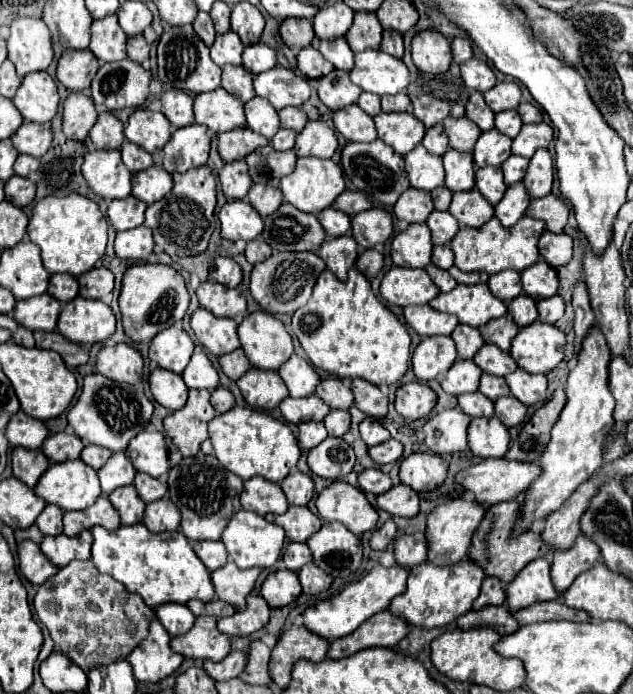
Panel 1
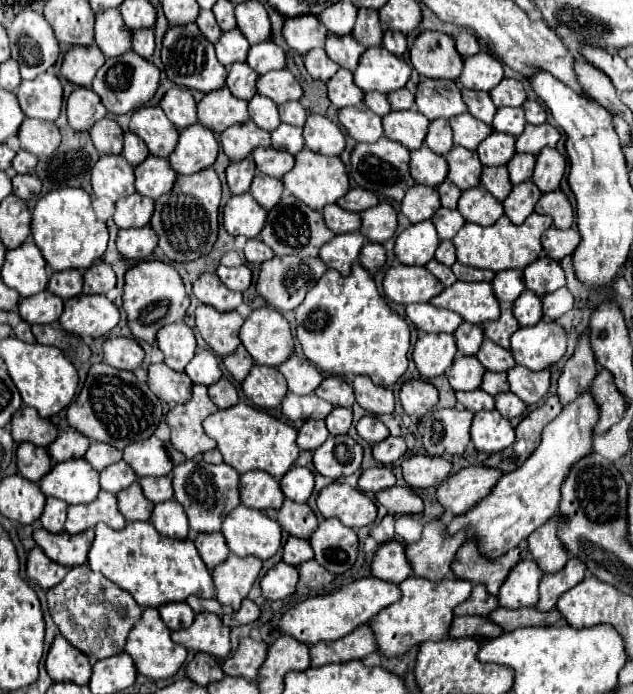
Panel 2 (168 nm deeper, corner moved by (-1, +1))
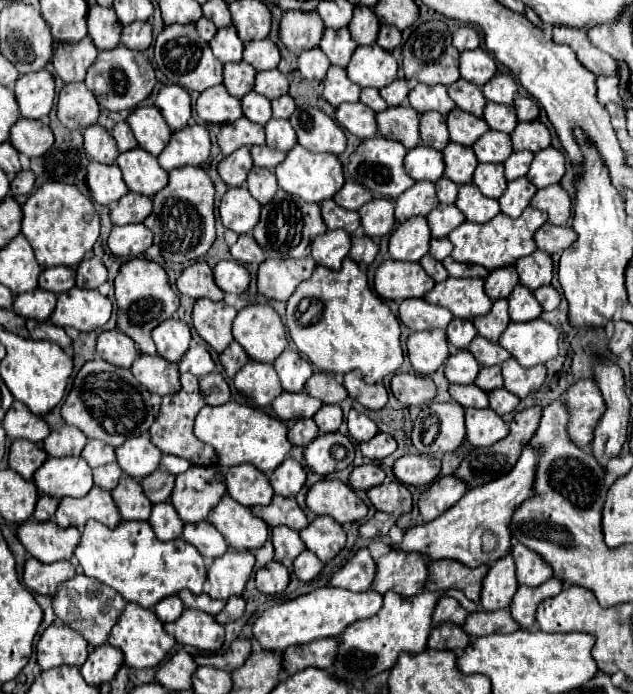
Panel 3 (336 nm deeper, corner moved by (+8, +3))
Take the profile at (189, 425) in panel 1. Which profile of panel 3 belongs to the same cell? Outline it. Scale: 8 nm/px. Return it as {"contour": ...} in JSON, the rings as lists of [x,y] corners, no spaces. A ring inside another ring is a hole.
{"contour":[[[184,373],[180,377],[180,391],[174,393],[174,395],[166,395],[162,399],[162,407],[160,407],[160,413],[156,417],[156,421],[152,423],[150,427],[150,439],[152,443],[162,451],[162,453],[172,453],[172,455],[178,455],[178,457],[184,457],[188,459],[190,463],[194,465],[216,465],[218,459],[214,455],[214,447],[202,443],[196,435],[194,435],[194,417],[196,413],[206,405],[204,399],[200,397],[200,389],[198,389],[198,379],[190,373]]]}

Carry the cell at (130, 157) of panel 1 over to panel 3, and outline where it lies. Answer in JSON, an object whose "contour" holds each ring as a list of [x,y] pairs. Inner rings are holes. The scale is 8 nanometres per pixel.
{"contour":[[[122,121],[122,123],[116,123],[116,127],[112,129],[112,135],[114,135],[116,143],[118,143],[118,149],[120,149],[120,153],[124,153],[124,151],[130,151],[130,149],[138,147],[138,143],[136,143],[136,137],[132,135],[132,131],[130,131],[130,127],[128,127],[128,123],[126,123],[126,121]]]}

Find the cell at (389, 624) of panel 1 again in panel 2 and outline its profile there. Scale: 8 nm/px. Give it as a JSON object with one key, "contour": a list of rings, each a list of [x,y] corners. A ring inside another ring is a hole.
{"contour":[[[361,625],[355,633],[341,637],[339,641],[323,641],[309,647],[311,665],[321,667],[327,663],[347,663],[353,659],[365,659],[375,653],[375,637],[369,625]]]}

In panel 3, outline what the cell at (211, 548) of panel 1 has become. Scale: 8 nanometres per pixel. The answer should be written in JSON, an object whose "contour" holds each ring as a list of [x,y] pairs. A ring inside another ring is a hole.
{"contour":[[[210,521],[184,525],[182,539],[192,543],[206,561],[212,561],[212,559],[224,555],[226,549],[228,549],[224,537],[216,531],[216,527]]]}

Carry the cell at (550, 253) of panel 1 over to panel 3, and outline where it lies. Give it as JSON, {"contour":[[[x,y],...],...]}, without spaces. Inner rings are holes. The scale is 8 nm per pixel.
{"contour":[[[544,223],[544,227],[540,227],[534,235],[536,245],[540,251],[544,253],[562,253],[566,247],[570,247],[576,239],[576,233],[572,231],[572,227],[556,227],[552,223]],[[552,247],[552,249],[546,249]]]}

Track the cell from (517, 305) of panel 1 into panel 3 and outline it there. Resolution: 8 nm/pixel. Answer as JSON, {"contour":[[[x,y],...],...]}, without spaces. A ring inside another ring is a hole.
{"contour":[[[516,285],[514,291],[508,297],[510,303],[510,319],[512,321],[530,321],[540,317],[542,307],[540,303],[534,299],[532,291],[526,289],[524,285]]]}

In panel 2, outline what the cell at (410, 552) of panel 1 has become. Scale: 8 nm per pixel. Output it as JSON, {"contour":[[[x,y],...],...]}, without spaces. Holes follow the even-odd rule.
{"contour":[[[389,541],[381,545],[371,561],[371,577],[399,585],[411,575],[411,565],[405,559],[405,545]]]}

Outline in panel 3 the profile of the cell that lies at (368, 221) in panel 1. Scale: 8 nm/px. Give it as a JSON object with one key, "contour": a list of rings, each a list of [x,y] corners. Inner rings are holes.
{"contour":[[[372,199],[362,205],[358,213],[364,233],[374,241],[394,229],[394,203],[390,199]]]}

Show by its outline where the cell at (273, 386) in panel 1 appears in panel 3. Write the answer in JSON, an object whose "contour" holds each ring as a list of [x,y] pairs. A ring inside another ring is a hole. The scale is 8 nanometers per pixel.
{"contour":[[[250,361],[236,373],[234,387],[258,407],[272,403],[282,393],[274,367],[258,361]]]}

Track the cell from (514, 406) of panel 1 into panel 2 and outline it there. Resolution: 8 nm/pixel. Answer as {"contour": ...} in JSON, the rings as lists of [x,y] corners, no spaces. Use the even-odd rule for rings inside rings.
{"contour":[[[499,393],[495,397],[495,409],[505,417],[505,419],[515,419],[521,417],[527,409],[527,405],[513,393]]]}

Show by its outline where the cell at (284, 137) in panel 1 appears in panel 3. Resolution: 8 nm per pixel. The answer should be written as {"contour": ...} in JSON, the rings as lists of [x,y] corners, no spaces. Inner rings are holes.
{"contour":[[[270,119],[266,123],[266,145],[278,151],[290,151],[296,145],[296,133],[288,119]]]}

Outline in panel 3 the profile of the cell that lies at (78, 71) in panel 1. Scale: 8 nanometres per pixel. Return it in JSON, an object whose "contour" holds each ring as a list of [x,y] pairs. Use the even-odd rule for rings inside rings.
{"contour":[[[84,37],[78,43],[60,43],[54,51],[52,65],[64,83],[84,81],[86,71],[94,63],[96,55],[98,49],[94,47],[92,39]]]}

